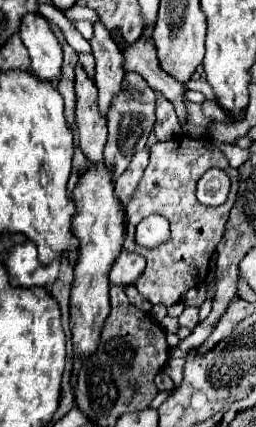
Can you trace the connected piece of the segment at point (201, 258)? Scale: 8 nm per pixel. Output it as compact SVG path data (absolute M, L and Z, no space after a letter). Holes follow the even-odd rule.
M177 135L171 141L151 145L149 165L147 165L139 185L135 187L131 201L125 209L127 211L127 235L125 235L125 245L123 245L125 251L141 253L147 261L145 271L135 281L137 291L147 301L151 301L153 305L171 307L173 303L181 301L183 295L191 287L205 283L207 271L209 271L209 259L215 253L215 247L223 237L229 211L235 203L237 181L239 181L237 169L233 169L227 163L223 151L215 143L211 143L209 139L203 139L203 137L193 139L187 135ZM211 167L225 171L231 179L229 197L219 207L205 207L195 197L197 181ZM151 213L159 213L159 215L167 217L167 221L171 225L171 237L165 243L149 249L149 247L141 247L135 241L135 227L143 217L147 217Z

